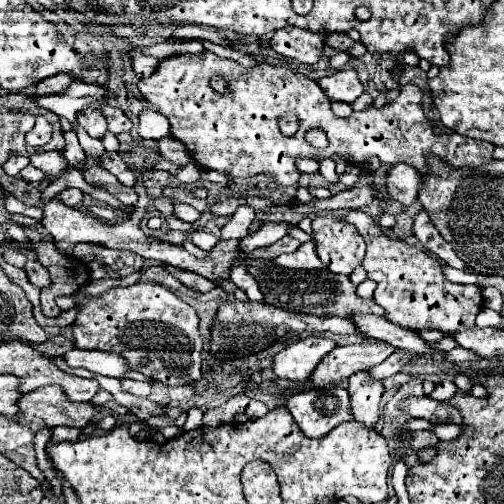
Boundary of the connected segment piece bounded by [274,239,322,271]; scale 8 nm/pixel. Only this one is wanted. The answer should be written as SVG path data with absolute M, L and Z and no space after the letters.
M314 239L302 243L296 253L290 253L288 257L278 257L274 263L288 269L308 269L308 271L322 267L322 261L316 257Z

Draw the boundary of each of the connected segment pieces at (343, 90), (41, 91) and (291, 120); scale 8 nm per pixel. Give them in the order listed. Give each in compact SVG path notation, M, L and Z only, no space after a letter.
M344 69L344 71L338 71L334 75L322 77L318 81L318 85L320 85L320 89L326 93L326 97L330 101L352 103L364 93L354 69Z
M54 75L36 83L34 95L56 95L56 91L64 91L74 79L70 75Z
M284 115L284 117L280 119L280 129L282 129L284 135L296 133L296 129L298 129L298 119L296 119L294 115Z

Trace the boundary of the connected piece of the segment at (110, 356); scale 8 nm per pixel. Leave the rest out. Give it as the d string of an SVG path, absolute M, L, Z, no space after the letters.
M72 349L64 355L66 363L70 367L84 367L96 375L106 375L106 377L118 377L122 379L128 371L132 371L126 363L116 353L110 351L86 351L86 349Z

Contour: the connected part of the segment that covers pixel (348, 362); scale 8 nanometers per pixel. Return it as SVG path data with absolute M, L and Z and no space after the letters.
M356 343L348 347L334 347L324 361L316 365L310 375L312 387L328 387L332 383L342 383L350 375L382 363L394 349L388 343Z

